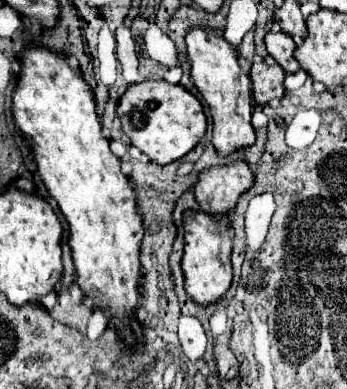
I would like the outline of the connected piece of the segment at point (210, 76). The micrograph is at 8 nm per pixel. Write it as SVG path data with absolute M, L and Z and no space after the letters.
M192 27L186 33L186 51L190 61L190 79L210 107L214 121L212 143L218 153L228 155L240 147L254 143L254 127L250 123L252 115L252 79L242 69L240 57L234 47L226 41L222 31L212 27Z

